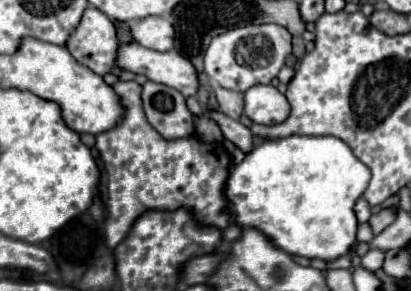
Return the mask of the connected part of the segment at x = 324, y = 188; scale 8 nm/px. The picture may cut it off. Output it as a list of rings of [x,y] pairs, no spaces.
[[[289,136],[279,140],[265,140],[261,146],[255,146],[241,164],[233,166],[225,192],[227,208],[237,224],[261,230],[287,254],[335,260],[351,252],[357,242],[359,224],[353,206],[363,196],[369,178],[369,168],[355,158],[343,140],[335,136]]]

